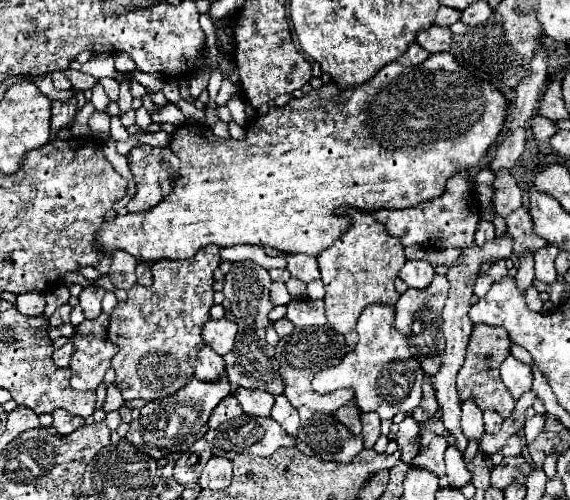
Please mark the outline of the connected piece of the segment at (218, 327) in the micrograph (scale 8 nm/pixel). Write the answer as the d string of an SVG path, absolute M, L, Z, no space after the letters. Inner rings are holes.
M210 318L204 328L202 328L202 338L204 342L214 350L218 352L220 356L224 356L226 352L232 350L234 346L234 338L236 338L236 332L238 332L238 326L226 318L220 318L220 320L214 320Z

